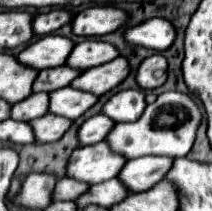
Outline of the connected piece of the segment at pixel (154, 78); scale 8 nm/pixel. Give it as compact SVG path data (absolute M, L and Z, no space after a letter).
M160 53L146 57L136 69L138 87L144 89L144 91L160 87L166 81L166 69L168 69L168 63Z

